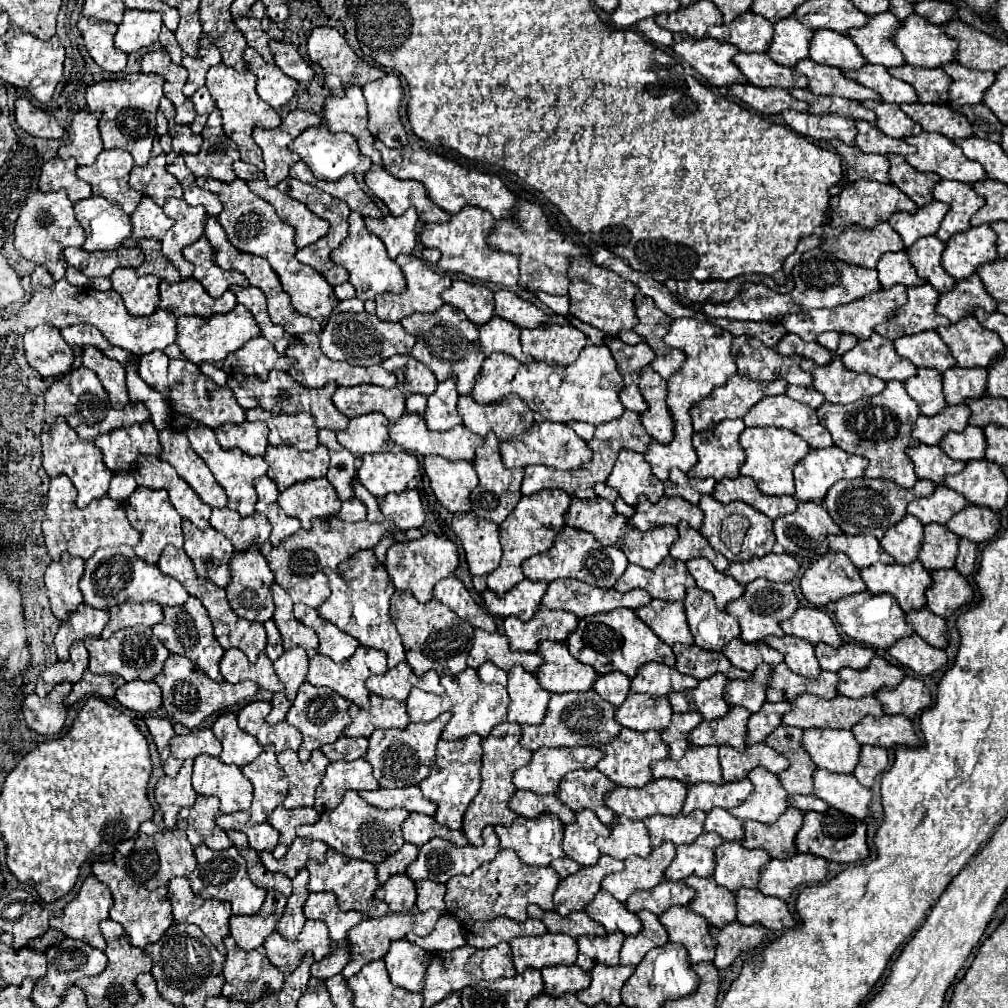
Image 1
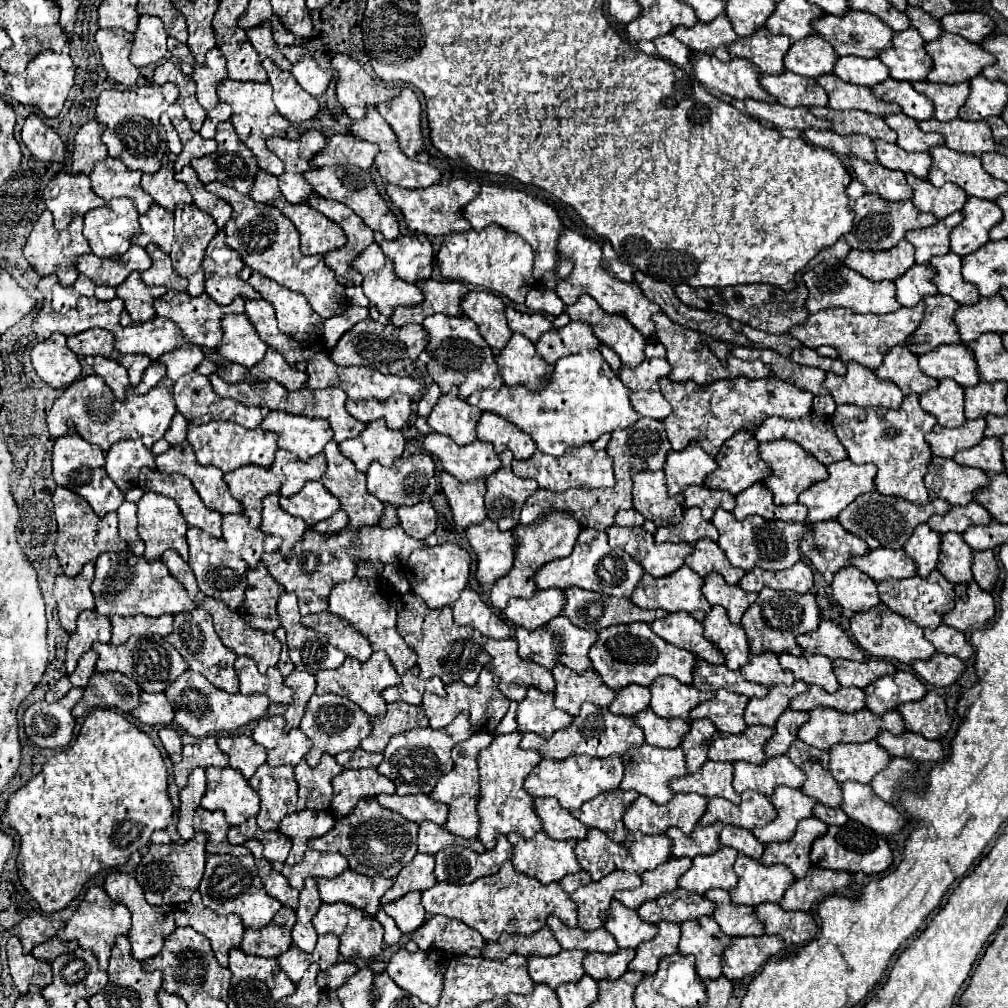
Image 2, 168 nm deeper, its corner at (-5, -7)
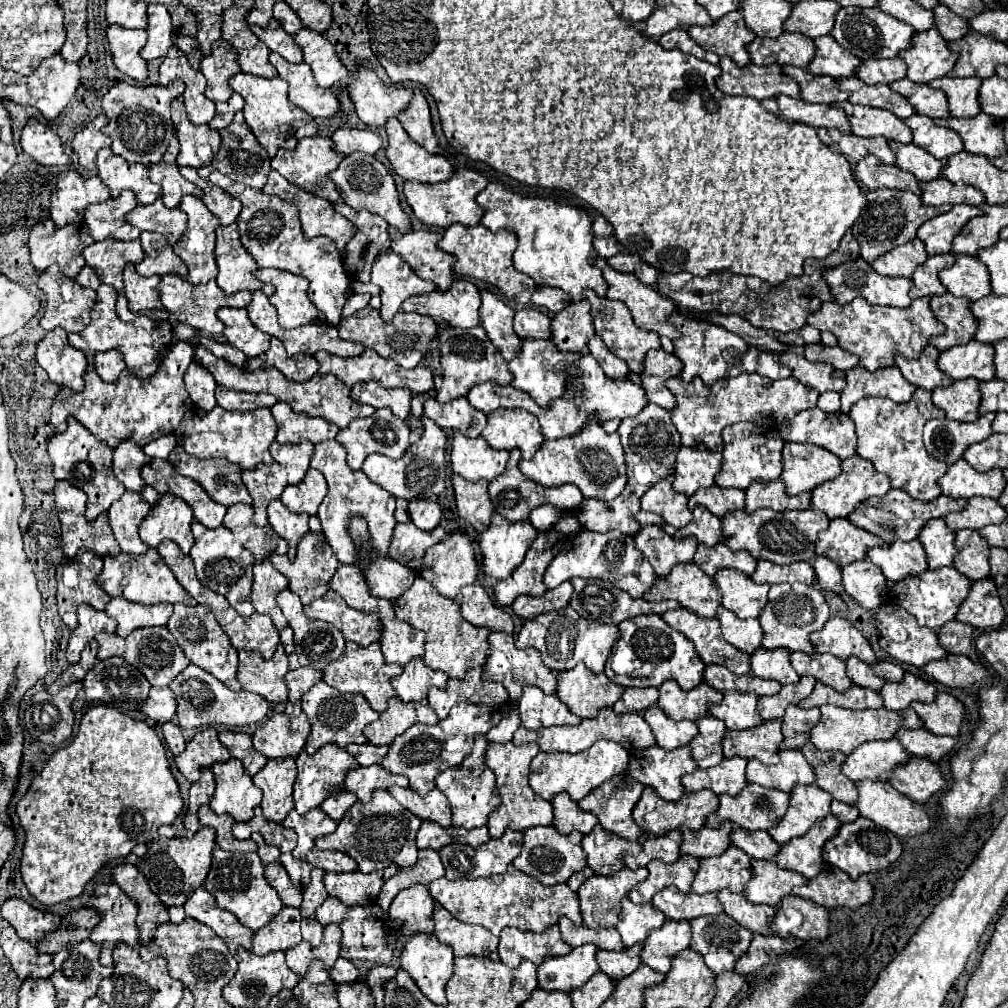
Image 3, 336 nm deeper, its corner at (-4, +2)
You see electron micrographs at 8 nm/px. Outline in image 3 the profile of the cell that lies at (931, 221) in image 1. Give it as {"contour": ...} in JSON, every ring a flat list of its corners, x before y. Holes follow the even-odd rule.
{"contour":[[953,205,949,213,937,215,923,223,917,231,917,237,925,243,929,255,943,255,951,253,953,239,965,227,965,221,981,215,979,207,973,205]]}

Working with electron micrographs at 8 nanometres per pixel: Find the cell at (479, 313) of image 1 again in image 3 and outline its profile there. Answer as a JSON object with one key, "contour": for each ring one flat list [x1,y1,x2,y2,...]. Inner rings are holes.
{"contour":[[481,291,481,327,485,329,491,343,505,357,505,361,513,359,521,351,521,339,513,331,513,315,515,311,497,295,489,291]]}

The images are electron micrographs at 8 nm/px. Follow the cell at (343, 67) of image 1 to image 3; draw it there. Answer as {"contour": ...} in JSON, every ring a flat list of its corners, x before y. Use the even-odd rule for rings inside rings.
{"contour":[[359,67,357,79,349,83,349,95,365,125,383,127,387,119,407,109,413,91,405,87,387,87,373,71]]}

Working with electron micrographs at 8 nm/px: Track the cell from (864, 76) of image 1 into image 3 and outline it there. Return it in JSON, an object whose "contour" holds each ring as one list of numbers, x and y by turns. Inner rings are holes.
{"contour":[[899,79,895,81,895,91,901,93,917,109,919,115,927,115,931,119,949,117,949,105,941,89,929,89,927,85,919,85,909,79]]}

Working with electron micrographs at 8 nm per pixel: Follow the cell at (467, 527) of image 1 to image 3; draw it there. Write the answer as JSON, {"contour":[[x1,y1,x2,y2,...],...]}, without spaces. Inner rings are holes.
{"contour":[[493,513,489,529,479,535,483,551,483,571,495,579,509,577,521,563,537,539,539,531,529,521,505,521,499,513]]}

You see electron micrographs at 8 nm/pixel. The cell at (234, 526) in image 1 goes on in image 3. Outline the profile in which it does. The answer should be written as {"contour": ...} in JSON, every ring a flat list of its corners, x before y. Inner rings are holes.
{"contour":[[231,505,223,519,223,525,235,535,235,539,247,547,257,563,269,557,273,551,287,551,287,543,275,535,275,531,267,527,257,527,253,523,253,507,251,505]]}

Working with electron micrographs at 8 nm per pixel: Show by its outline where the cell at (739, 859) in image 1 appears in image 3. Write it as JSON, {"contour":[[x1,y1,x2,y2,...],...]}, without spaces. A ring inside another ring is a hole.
{"contour":[[753,859,753,877,747,883,743,895,751,903,765,903,775,907,785,895,791,895,793,887,805,885,807,881,809,879,799,873,779,869,775,861]]}

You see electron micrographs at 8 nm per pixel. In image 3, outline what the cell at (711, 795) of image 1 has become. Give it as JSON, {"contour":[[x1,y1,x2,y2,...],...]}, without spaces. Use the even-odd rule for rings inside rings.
{"contour":[[747,785,737,795,721,795,719,809,709,815,709,825,721,827,723,821,731,821,747,831,775,827,789,809,791,795,761,785]]}

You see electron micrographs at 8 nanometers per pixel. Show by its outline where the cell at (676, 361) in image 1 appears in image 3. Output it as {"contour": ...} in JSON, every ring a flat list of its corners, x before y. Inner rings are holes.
{"contour":[[677,311,669,317,669,323,673,323,683,337,675,339,675,355,683,361,683,371,681,379,683,381,693,381,695,377,703,379,705,385,713,385,717,379,729,379,737,377,741,373,759,373,769,379,781,379,781,377,791,377,789,367,781,365,773,353,765,353,749,343,745,343,739,335,727,331,725,327,707,323,707,321,697,321,689,319,685,315,679,315]]}

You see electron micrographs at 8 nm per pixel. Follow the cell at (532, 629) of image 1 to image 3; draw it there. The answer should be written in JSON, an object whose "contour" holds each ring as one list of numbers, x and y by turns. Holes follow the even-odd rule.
{"contour":[[565,607,561,611,551,611,537,615,531,621,525,621,515,645,519,649,535,647,541,653,541,659,545,667,551,671,569,671,577,663,585,663,593,673,603,673,607,657,613,653,613,645,619,639,619,627,617,625,605,625,597,623,593,619,583,619,573,611,573,607]]}

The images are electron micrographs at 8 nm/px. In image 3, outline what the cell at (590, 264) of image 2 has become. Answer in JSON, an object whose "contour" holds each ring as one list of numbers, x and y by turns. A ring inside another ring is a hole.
{"contour":[[595,259,595,265,603,271,603,277,605,277,605,281,609,283,607,297,609,297,609,299,623,301,623,303,629,307,629,311,631,311,633,321,635,321,637,327,647,329,647,331,655,331,655,333,659,333,659,335,667,335,669,339,675,339,675,337,677,337,679,331,677,331,673,325,669,325,669,321,667,321,667,317,675,311,675,303,673,303,671,299,661,297,653,287,643,285,637,277,633,277,633,275,629,275,629,273,619,273,619,271,615,271,613,267,607,265,605,259]]}

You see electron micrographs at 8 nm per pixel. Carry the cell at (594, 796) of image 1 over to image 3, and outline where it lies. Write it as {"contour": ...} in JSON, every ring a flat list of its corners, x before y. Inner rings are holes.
{"contour":[[623,771,609,779,609,783,601,783,601,787,595,787,589,795,585,795,585,799,579,801,579,807,597,815,601,827,607,831,635,841,643,835,643,831,633,823,631,811,643,789,643,783,637,783,627,771]]}

